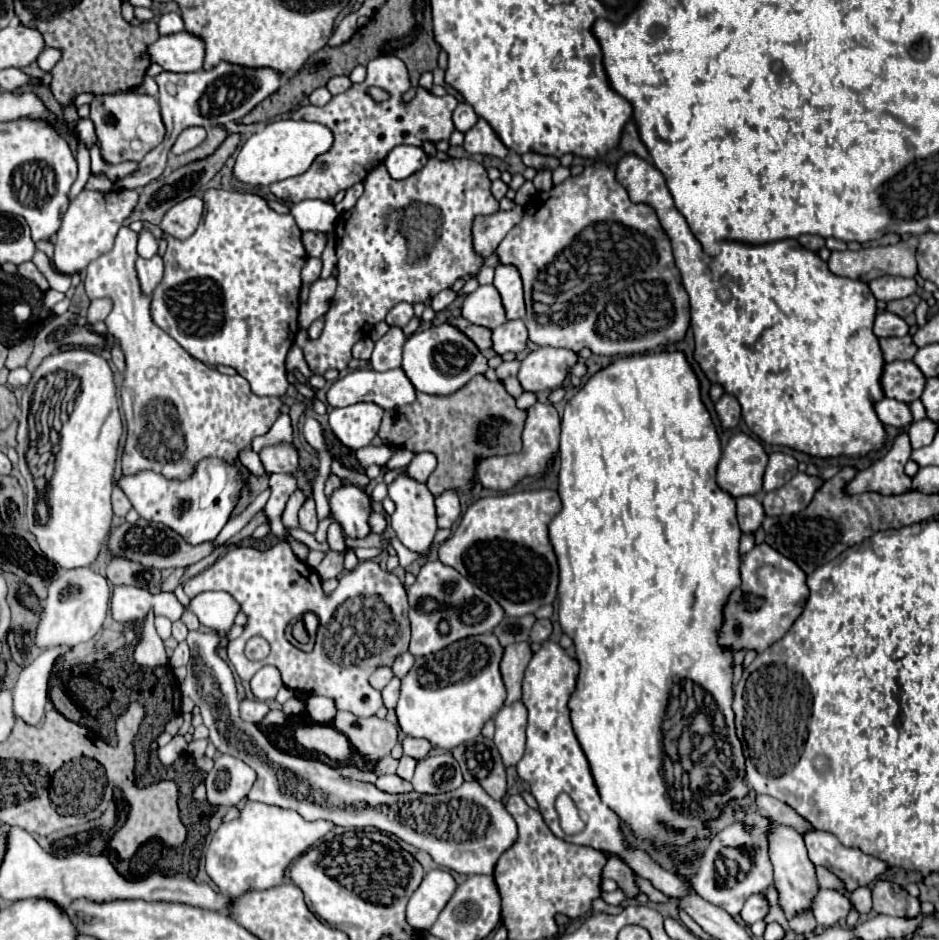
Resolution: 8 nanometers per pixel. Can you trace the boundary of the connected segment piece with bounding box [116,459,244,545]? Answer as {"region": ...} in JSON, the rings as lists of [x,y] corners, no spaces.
{"region":[[[202,459],[196,465],[196,471],[184,481],[170,481],[152,471],[122,475],[116,481],[116,485],[124,491],[142,519],[168,525],[170,529],[178,531],[190,545],[214,541],[238,505],[242,483],[244,479],[238,473],[238,467],[232,467],[220,459]]]}

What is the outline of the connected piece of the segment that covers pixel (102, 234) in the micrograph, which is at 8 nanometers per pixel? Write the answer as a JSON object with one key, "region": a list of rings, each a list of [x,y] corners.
{"region":[[[82,189],[80,195],[70,203],[62,227],[54,235],[54,267],[60,273],[72,275],[80,273],[88,267],[90,261],[94,261],[98,255],[104,255],[114,247],[114,239],[118,229],[122,227],[124,219],[134,211],[138,203],[138,191],[136,189],[112,189],[112,191],[88,191]]]}

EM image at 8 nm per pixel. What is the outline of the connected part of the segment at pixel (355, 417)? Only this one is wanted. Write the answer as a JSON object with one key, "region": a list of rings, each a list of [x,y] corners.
{"region":[[[354,403],[348,407],[336,407],[328,415],[334,435],[346,447],[360,449],[370,445],[376,437],[384,409],[376,403]]]}

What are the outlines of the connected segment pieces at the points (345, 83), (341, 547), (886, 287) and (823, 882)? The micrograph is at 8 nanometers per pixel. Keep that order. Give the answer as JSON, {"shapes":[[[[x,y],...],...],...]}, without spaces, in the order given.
{"shapes":[[[[334,77],[334,79],[330,79],[330,83],[326,87],[332,95],[338,95],[338,93],[344,93],[346,89],[350,89],[352,81],[348,77]]],[[[333,522],[327,530],[327,543],[331,550],[337,552],[344,552],[346,550],[345,535],[340,530],[340,525],[338,522]]],[[[884,275],[868,283],[870,291],[874,293],[876,299],[880,301],[892,301],[892,299],[904,299],[912,293],[916,293],[916,281],[906,279],[906,277],[892,277]]],[[[818,867],[816,875],[818,875],[818,883],[822,889],[846,889],[844,881],[838,875],[834,875],[832,871],[828,871],[826,867]]]]}

